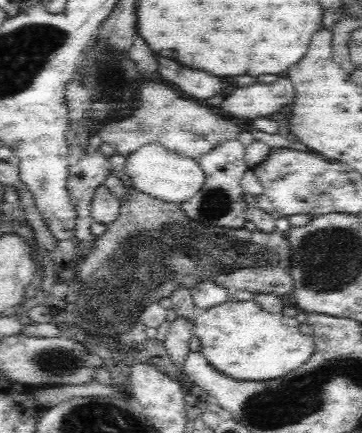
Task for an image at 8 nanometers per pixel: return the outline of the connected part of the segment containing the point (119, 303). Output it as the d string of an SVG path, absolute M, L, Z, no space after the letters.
M132 185L124 186L126 195L119 197L118 217L105 226L104 233L94 239L88 252L78 255L76 261L79 264L74 269L74 277L68 281L67 294L62 300L66 303L66 323L72 327L72 331L79 330L87 336L114 344L112 352L115 353L122 336L126 332L130 333L134 325L138 324L145 307L165 297L171 299L176 288L191 291L199 283L210 280L220 288L249 291L254 295L274 294L284 298L292 293L292 278L288 274L292 251L286 234L219 227L208 223L204 225L190 219L181 204L166 203L138 191Z

